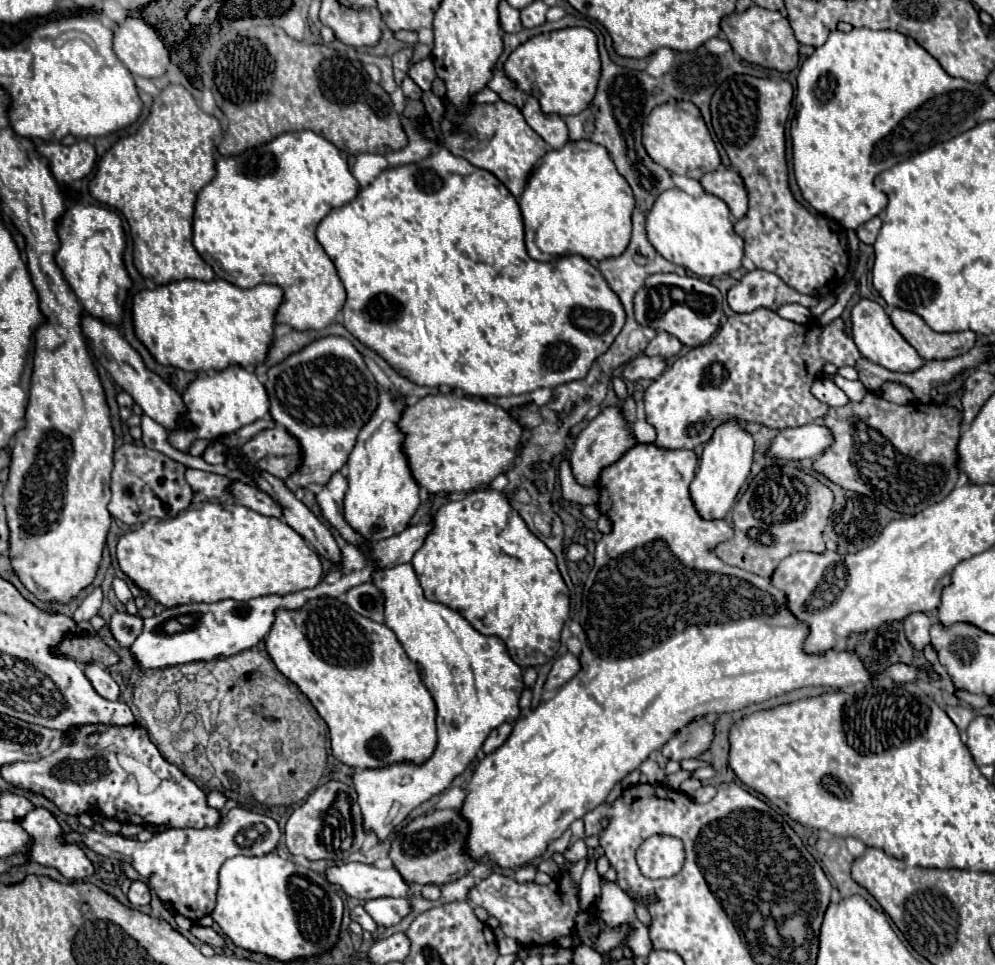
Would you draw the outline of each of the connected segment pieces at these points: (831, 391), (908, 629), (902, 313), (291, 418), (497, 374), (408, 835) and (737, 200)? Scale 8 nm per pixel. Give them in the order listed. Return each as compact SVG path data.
M820 378L814 386L812 386L812 394L826 402L828 406L844 406L850 402L850 398L830 380L830 378Z
M910 614L908 618L904 618L906 638L918 650L922 650L930 642L930 626L932 626L932 620L926 614Z
M892 308L890 320L894 328L908 340L908 344L918 350L924 360L946 360L962 356L976 342L976 334L972 330L940 334L934 332L918 314L908 310Z
M342 336L314 340L304 350L272 366L268 370L266 390L272 418L298 438L302 446L302 466L286 480L292 492L308 484L326 484L346 464L360 428L378 406L378 384L374 376L366 368L362 354Z
M446 148L430 154L426 160L418 164L388 168L382 172L376 182L368 188L362 188L354 202L348 202L342 208L334 208L316 230L318 242L330 256L336 266L336 272L348 292L346 304L342 308L344 326L352 330L364 346L376 350L384 360L388 360L398 372L420 386L442 386L448 384L452 388L462 390L464 394L472 396L516 396L526 394L536 388L554 388L572 380L580 380L588 374L592 362L612 346L616 334L620 334L626 314L620 306L620 298L608 286L606 278L594 268L586 258L574 254L564 256L554 262L538 262L532 260L526 252L524 244L524 222L520 226L520 206L510 190L486 170L472 166L468 160L450 154Z
M458 808L434 810L432 814L414 818L406 828L402 828L392 840L390 858L398 872L410 884L448 884L466 876L476 860L466 854L468 840L468 820L460 814Z
M721 164L718 170L704 174L700 178L700 184L708 194L722 198L734 218L742 218L748 212L748 192L744 180L732 168Z

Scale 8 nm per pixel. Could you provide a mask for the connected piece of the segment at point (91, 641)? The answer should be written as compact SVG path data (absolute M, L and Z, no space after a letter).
M72 634L72 636L64 638L64 642L60 642L60 646L56 646L56 654L68 656L80 664L100 662L104 666L112 666L118 662L118 654L110 646L106 646L104 640L96 634L90 634L90 636Z

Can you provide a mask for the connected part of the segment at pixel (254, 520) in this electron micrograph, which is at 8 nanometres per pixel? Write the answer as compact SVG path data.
M206 500L198 508L188 508L174 518L150 518L138 530L120 538L116 550L122 572L146 590L166 608L190 602L218 602L224 598L250 600L266 594L292 594L314 588L322 580L322 562L318 552L280 518L268 518L240 504L222 504Z

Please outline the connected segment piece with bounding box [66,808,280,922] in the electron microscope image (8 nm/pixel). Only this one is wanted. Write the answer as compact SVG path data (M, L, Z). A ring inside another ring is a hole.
M232 808L214 828L168 828L166 832L156 834L148 842L140 842L136 838L124 838L122 834L100 834L100 832L70 832L66 834L68 842L86 842L98 854L108 858L116 858L134 866L134 870L144 876L158 898L162 902L172 904L172 908L196 922L208 914L212 914L216 906L216 890L218 890L218 870L220 866L238 854L244 856L264 856L272 852L280 838L280 828L276 820L266 814L258 814L246 808ZM240 834L240 844L236 836Z

